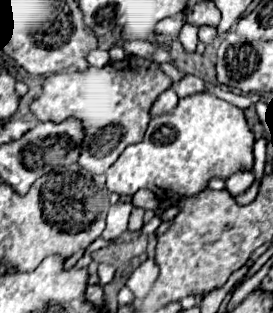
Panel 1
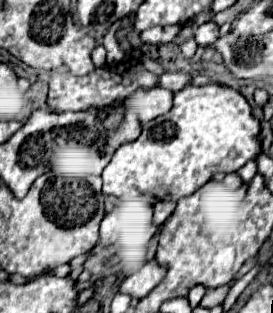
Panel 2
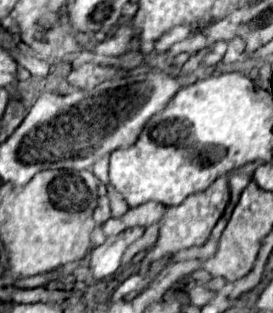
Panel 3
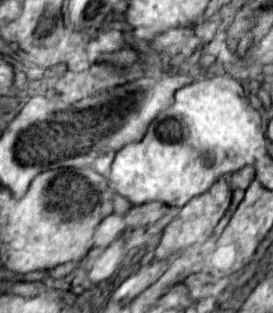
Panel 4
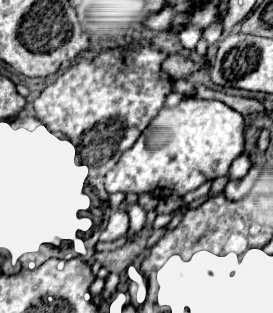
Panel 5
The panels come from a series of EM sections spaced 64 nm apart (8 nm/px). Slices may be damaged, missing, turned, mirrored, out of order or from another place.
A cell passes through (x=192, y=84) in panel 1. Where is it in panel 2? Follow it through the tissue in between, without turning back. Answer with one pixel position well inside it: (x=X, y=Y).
(x=175, y=82)

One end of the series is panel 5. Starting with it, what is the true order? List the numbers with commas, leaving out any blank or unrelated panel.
5, 1, 2, 4, 3

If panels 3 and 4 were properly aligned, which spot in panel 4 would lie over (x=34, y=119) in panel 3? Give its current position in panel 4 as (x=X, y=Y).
(x=28, y=113)

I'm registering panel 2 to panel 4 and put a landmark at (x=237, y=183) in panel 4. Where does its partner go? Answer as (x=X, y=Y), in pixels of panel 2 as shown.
(x=236, y=183)

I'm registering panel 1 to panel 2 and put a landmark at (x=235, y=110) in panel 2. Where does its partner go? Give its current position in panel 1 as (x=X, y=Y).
(x=236, y=115)

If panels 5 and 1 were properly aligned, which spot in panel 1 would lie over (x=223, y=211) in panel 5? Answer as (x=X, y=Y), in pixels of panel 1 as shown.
(x=228, y=211)

